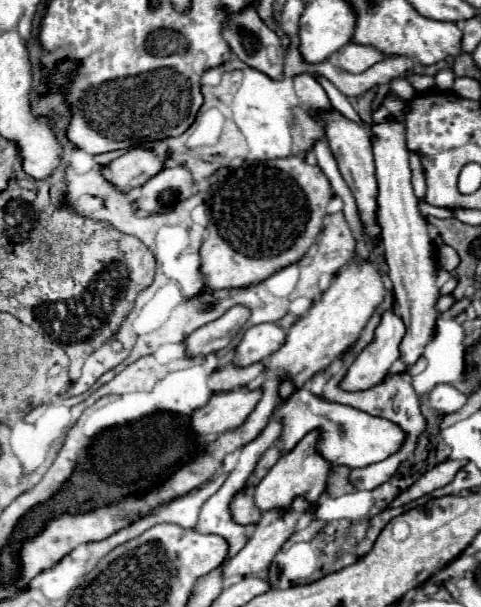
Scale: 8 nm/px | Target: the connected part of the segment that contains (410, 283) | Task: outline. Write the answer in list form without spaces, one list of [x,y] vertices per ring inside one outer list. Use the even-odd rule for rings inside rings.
[[[390,94],[384,98],[382,108],[374,112],[374,126],[372,126],[372,148],[374,148],[374,162],[376,162],[376,180],[378,180],[378,220],[382,226],[382,244],[386,254],[388,276],[392,282],[392,292],[396,298],[396,312],[402,316],[406,324],[406,336],[400,344],[402,362],[406,366],[416,364],[422,356],[426,344],[432,338],[434,324],[436,324],[436,302],[440,298],[436,286],[436,268],[432,260],[432,240],[428,236],[428,222],[418,210],[418,198],[412,190],[412,172],[408,166],[408,148],[406,148],[406,130],[404,130],[404,116],[402,116],[404,100]],[[394,116],[394,122],[386,118]]]

